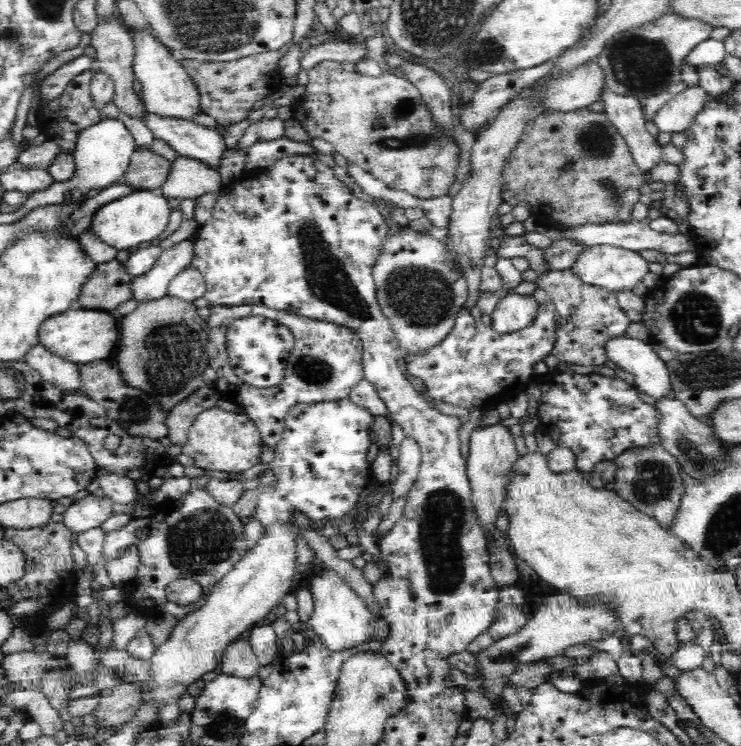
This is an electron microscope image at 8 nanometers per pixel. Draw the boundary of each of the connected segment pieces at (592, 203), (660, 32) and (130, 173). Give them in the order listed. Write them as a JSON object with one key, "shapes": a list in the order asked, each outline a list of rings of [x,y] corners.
{"shapes":[[[[587,107],[572,111],[572,112],[560,112],[560,111],[546,111],[543,110],[538,116],[534,117],[526,124],[526,128],[520,133],[520,138],[514,149],[507,154],[507,160],[504,165],[504,170],[502,172],[503,180],[500,182],[502,184],[502,198],[504,202],[510,205],[517,205],[518,203],[530,204],[533,214],[538,218],[538,220],[544,225],[545,215],[552,215],[556,224],[562,224],[563,228],[560,230],[574,230],[580,226],[585,226],[585,224],[599,224],[603,225],[606,223],[628,223],[632,218],[632,208],[641,198],[640,188],[645,182],[645,174],[642,169],[635,163],[632,158],[632,153],[630,148],[627,146],[625,139],[618,133],[618,129],[612,126],[612,123],[606,119],[606,113],[594,112],[589,110]]],[[[663,14],[658,20],[624,29],[615,33],[603,45],[603,50],[594,59],[603,70],[603,82],[607,90],[622,96],[645,99],[672,83],[674,74],[680,73],[689,52],[704,40],[711,38],[713,26],[698,19],[682,19],[678,15]]],[[[136,148],[130,158],[130,164],[122,178],[128,186],[138,189],[160,190],[166,182],[171,162],[150,149]]]]}

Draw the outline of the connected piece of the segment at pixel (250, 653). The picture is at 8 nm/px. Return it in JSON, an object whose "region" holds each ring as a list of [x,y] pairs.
{"region":[[[235,637],[223,650],[222,657],[219,658],[218,670],[230,676],[252,678],[257,676],[260,666],[250,641]]]}

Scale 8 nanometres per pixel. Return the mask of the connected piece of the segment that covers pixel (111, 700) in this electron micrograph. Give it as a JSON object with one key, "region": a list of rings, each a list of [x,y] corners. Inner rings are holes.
{"region":[[[123,682],[112,688],[105,688],[97,693],[99,705],[94,712],[96,728],[116,728],[131,717],[141,703],[144,687],[136,683]]]}

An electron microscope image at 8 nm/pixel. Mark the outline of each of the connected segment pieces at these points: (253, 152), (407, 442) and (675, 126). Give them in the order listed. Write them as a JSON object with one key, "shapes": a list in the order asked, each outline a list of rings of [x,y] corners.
{"shapes":[[[[286,137],[277,140],[256,142],[246,151],[246,170],[257,172],[274,164],[282,156],[290,153],[310,153],[307,145],[298,145]]],[[[410,437],[401,441],[399,448],[398,476],[392,488],[392,497],[407,496],[419,476],[418,443]]],[[[700,85],[686,87],[671,97],[654,114],[651,122],[656,124],[659,132],[682,132],[682,129],[690,125],[695,113],[705,104],[708,104],[708,95]]]]}

